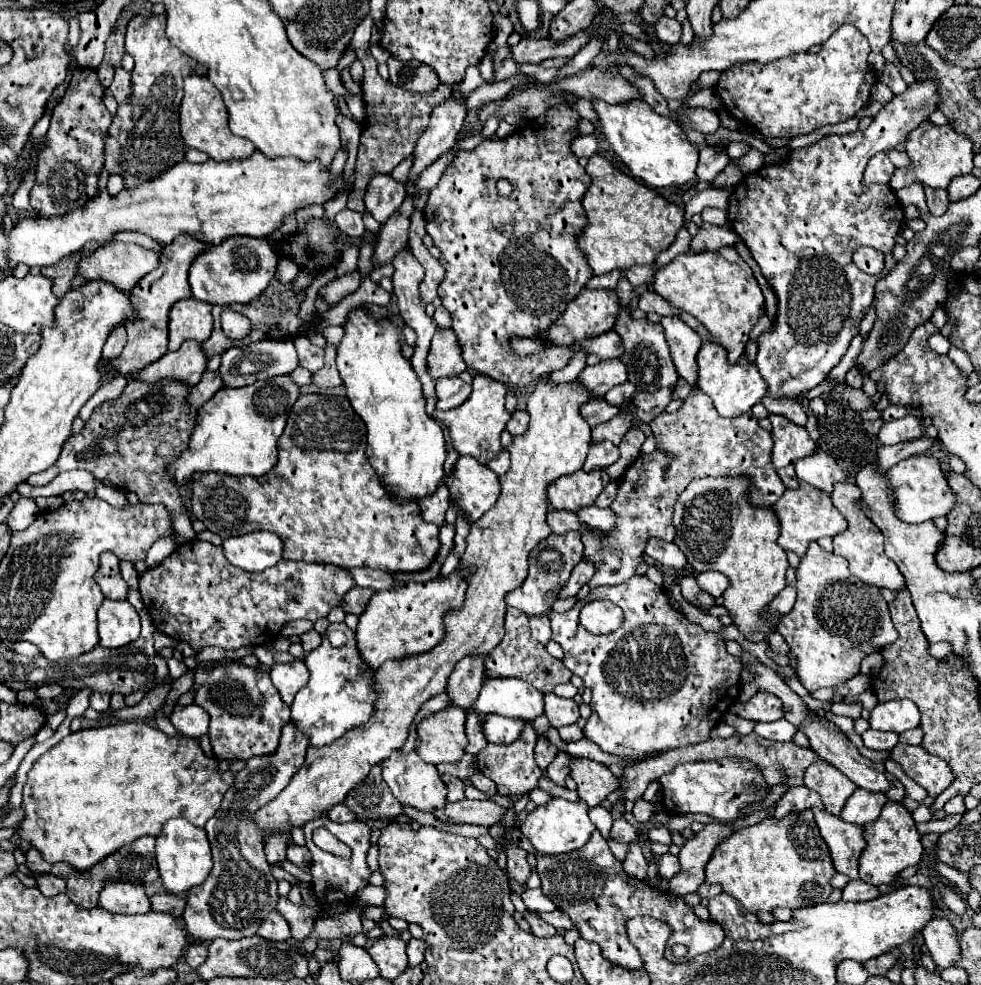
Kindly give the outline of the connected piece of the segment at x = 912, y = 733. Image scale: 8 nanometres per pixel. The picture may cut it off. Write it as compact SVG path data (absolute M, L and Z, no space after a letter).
M913 728L913 730L907 730L907 732L903 732L903 734L899 734L899 742L903 742L903 744L921 744L921 738L923 738L923 732L921 732L921 728Z

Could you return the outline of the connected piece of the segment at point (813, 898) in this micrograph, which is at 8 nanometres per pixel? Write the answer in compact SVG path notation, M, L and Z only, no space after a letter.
M803 810L799 814L789 814L787 818L765 818L759 824L741 828L741 832L731 834L727 840L719 844L719 848L713 852L711 860L705 866L707 882L721 884L723 892L743 902L743 906L749 912L767 910L773 908L803 908L803 906L815 906L821 902L827 902L833 886L829 884L835 876L835 866L831 862L831 854L827 850L827 844L823 842L819 828L813 820L811 810Z

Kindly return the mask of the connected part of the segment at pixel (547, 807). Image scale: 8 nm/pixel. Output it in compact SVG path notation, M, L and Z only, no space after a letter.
M553 798L551 802L537 806L533 812L529 812L529 816L519 826L519 830L535 846L535 850L539 854L547 854L547 856L567 854L567 852L583 848L585 842L589 840L591 832L595 830L595 824L589 820L587 810L589 810L589 806L581 800L579 802L567 802L563 798Z

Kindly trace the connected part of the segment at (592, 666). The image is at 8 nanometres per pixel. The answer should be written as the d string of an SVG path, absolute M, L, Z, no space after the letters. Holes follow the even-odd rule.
M633 576L619 586L593 588L585 602L577 602L563 614L549 614L553 640L559 642L565 652L565 666L593 690L593 714L583 728L585 738L595 742L603 752L631 760L641 760L647 754L659 754L711 738L711 728L739 696L741 684L741 660L725 650L725 642L717 634L705 632L701 626L687 622L683 614L671 608L665 588L659 588L647 576ZM597 598L607 598L625 610L625 624L619 630L605 636L595 636L581 626L579 610L585 602Z

